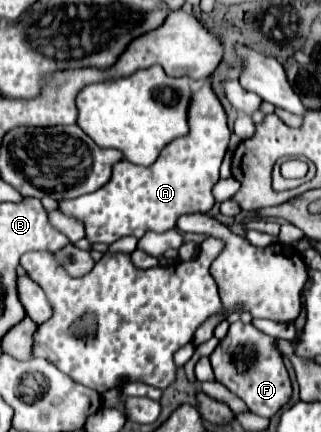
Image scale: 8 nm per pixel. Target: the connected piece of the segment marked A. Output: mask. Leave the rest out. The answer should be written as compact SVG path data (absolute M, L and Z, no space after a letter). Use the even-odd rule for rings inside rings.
M205 80L205 84L193 94L193 100L189 106L189 134L187 136L177 138L171 144L167 144L163 148L163 152L159 154L157 162L151 166L137 166L129 160L121 160L119 164L115 164L111 180L103 188L95 190L93 194L83 194L73 200L63 200L63 202L59 202L59 208L61 208L61 212L65 212L69 216L77 216L79 220L85 222L85 234L87 234L87 240L91 240L91 242L113 244L123 236L141 238L149 230L153 230L153 232L171 230L171 228L175 228L177 218L181 214L193 214L193 212L205 214L213 208L215 198L213 198L211 190L219 180L219 166L223 162L223 156L227 154L229 136L231 136L231 130L227 126L225 108L221 106L217 94L213 92L211 82Z

